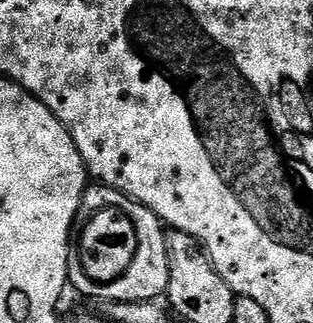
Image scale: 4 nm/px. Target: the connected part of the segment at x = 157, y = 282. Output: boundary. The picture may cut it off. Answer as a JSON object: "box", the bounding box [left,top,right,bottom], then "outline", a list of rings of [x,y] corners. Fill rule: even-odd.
{"box":[69,185,170,303],"outline":[[[101,185],[87,186],[86,192],[82,194],[82,204],[78,210],[76,220],[79,228],[88,225],[94,214],[100,213],[101,210],[109,207],[116,207],[121,211],[125,211],[128,218],[131,219],[132,225],[135,227],[136,233],[136,251],[132,273],[122,275],[120,278],[110,283],[97,283],[90,280],[88,274],[84,271],[84,265],[81,264],[81,253],[78,249],[70,252],[70,278],[69,286],[74,287],[82,295],[87,295],[90,299],[102,299],[106,303],[119,303],[120,301],[155,301],[161,300],[166,295],[166,290],[170,284],[170,266],[168,265],[168,245],[166,237],[167,228],[161,219],[156,217],[156,213],[152,213],[152,209],[148,209],[144,205],[137,203],[135,199],[129,199],[124,193],[120,193],[111,187]]]}

